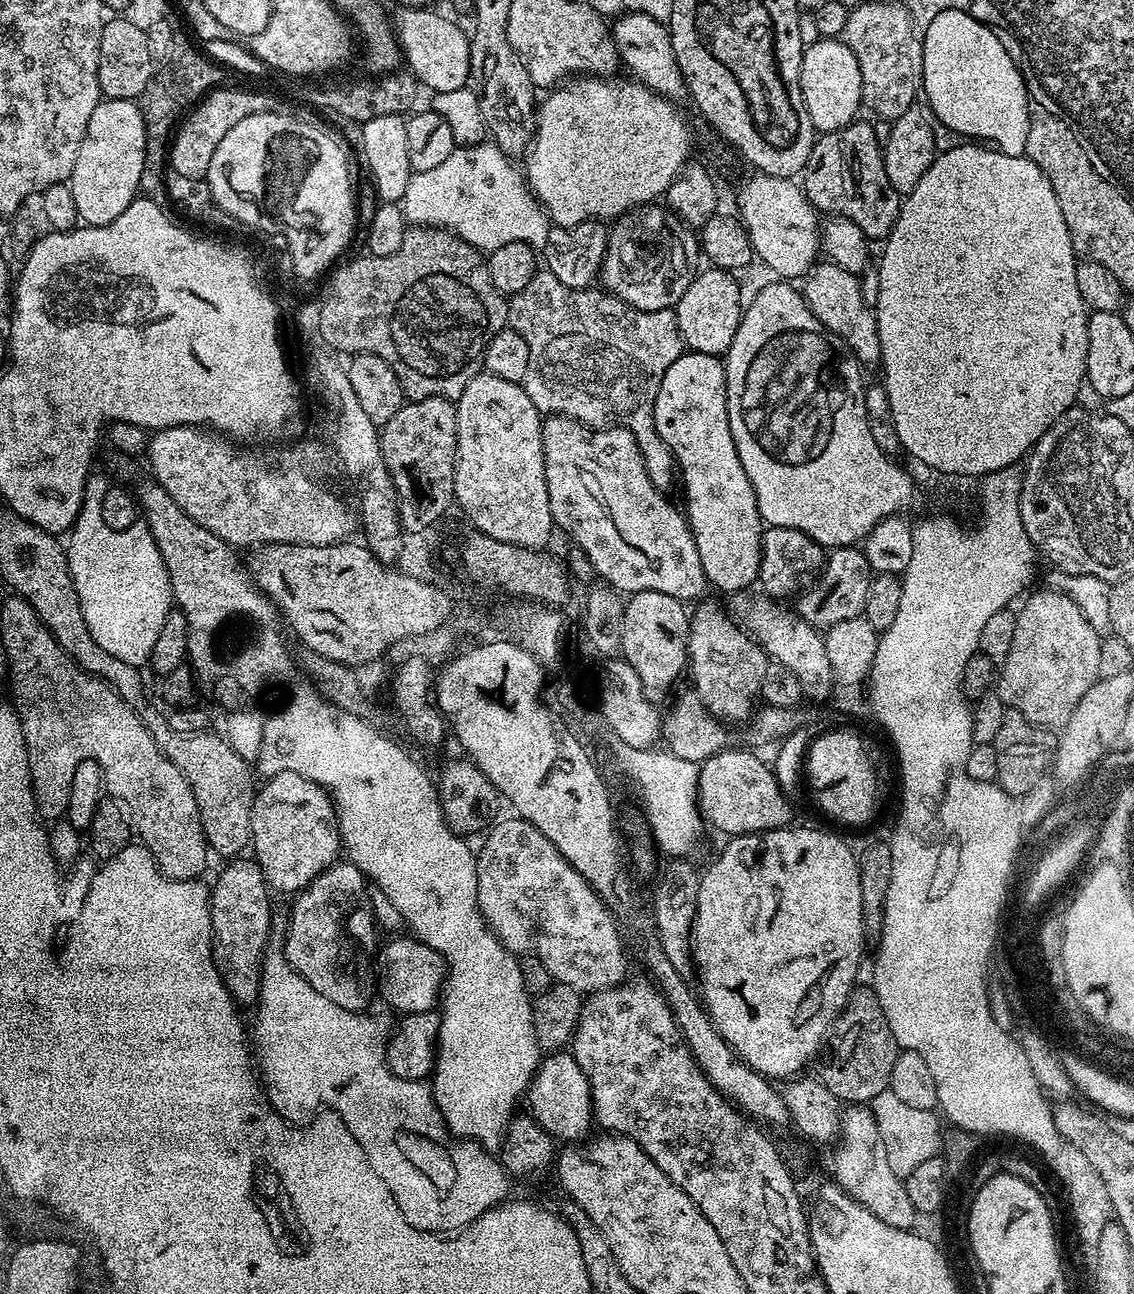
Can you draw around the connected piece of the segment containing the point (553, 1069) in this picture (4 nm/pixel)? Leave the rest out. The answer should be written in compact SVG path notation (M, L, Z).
M556 1050L541 1059L526 1100L532 1103L532 1119L537 1120L557 1141L583 1141L589 1135L587 1132L594 1128L592 1087L582 1066L578 1066L576 1059L567 1051Z

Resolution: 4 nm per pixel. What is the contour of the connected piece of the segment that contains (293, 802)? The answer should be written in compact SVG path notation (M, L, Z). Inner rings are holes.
M280 772L267 777L265 784L252 802L250 848L256 851L254 859L269 889L299 894L337 863L336 851L341 851L342 841L336 810L328 791L302 774Z

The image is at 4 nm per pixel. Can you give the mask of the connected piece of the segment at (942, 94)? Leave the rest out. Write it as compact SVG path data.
M947 12L938 15L925 25L923 31L923 95L933 117L954 132L966 138L984 138L1007 156L1025 155L1026 139L1029 137L1031 105L1024 79L1002 42L980 20L965 12Z

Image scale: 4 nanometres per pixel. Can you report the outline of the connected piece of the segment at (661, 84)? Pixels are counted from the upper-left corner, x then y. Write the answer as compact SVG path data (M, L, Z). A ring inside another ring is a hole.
M641 12L623 13L615 23L611 25L612 37L620 54L621 65L625 69L628 67L633 72L629 73L651 92L673 102L685 99L688 96L688 87L682 78L682 70L678 70L678 58L674 58L674 46L670 42L667 27L661 21Z

